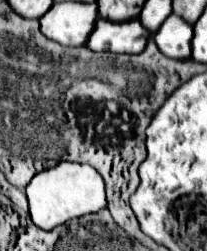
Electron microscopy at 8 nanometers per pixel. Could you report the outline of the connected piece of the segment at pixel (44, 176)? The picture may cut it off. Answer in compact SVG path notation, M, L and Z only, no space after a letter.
M61 161L57 167L35 175L31 183L25 187L25 195L29 201L33 223L45 231L63 225L75 217L83 217L107 207L103 177L91 165L69 163L69 161Z

